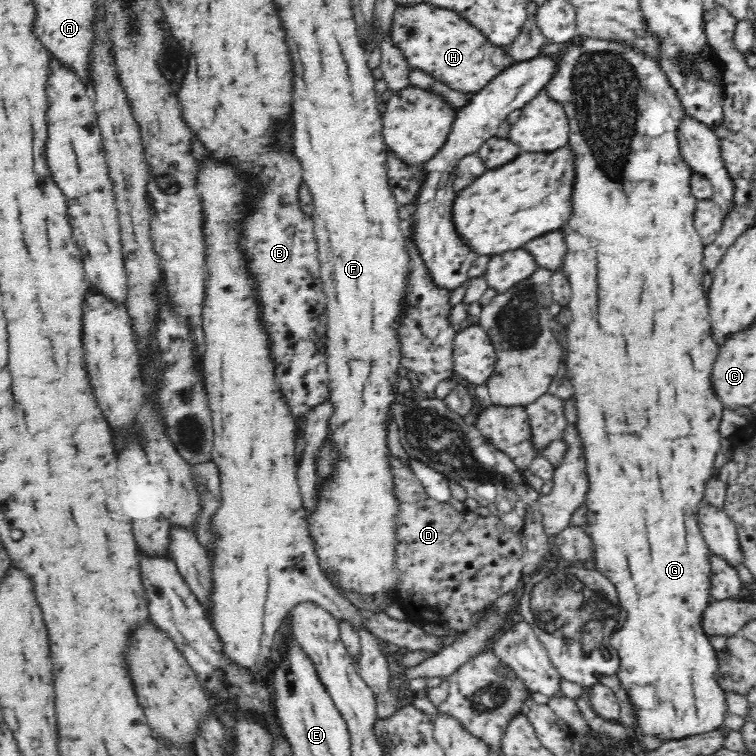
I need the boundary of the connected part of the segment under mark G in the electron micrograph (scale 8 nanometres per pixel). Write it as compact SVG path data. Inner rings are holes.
M591 37L585 38L584 42L580 46L570 46L560 44L543 44L539 48L539 52L543 55L554 55L558 58L558 72L554 74L554 78L550 80L547 84L545 90L550 98L562 106L562 110L566 112L568 116L568 122L570 122L570 150L574 154L574 186L572 186L572 216L568 218L568 222L560 228L562 230L562 236L564 236L564 242L566 242L566 256L563 256L563 261L561 262L562 274L570 280L570 286L572 286L572 300L570 300L570 312L572 312L572 322L568 326L568 334L566 334L566 375L570 378L576 394L574 394L574 400L577 409L577 420L575 422L576 433L578 433L578 443L586 456L586 472L588 472L588 482L590 482L590 492L588 492L586 507L588 512L586 512L586 522L588 525L588 533L590 537L594 539L596 543L596 558L592 563L592 567L600 571L604 576L608 577L614 585L616 585L616 590L618 591L618 599L622 603L622 607L626 607L626 613L628 613L628 618L626 622L622 624L622 628L618 632L614 632L611 644L613 648L620 655L620 668L616 672L617 677L622 681L626 691L630 695L630 701L634 705L634 709L638 713L638 725L640 725L640 733L643 735L656 736L660 740L666 739L677 739L686 735L693 735L694 733L708 732L714 728L718 728L723 724L723 716L726 711L728 711L726 697L724 695L724 690L717 685L717 679L715 678L715 672L717 671L718 661L717 652L710 647L710 642L708 642L708 636L701 630L700 615L701 612L706 608L706 605L710 602L711 598L708 594L709 587L709 562L707 561L707 554L710 550L707 548L705 540L702 538L700 531L697 527L697 522L695 519L695 508L704 500L703 490L704 483L706 479L714 474L713 462L720 444L724 441L719 434L718 426L720 426L720 416L722 416L722 404L718 404L718 400L714 400L714 392L710 388L710 372L712 372L712 364L714 364L714 358L718 354L718 346L716 342L712 340L712 334L710 334L710 322L708 322L708 312L709 312L709 302L706 290L704 290L704 282L702 282L702 275L706 272L703 268L703 254L706 245L701 241L700 235L694 226L694 214L697 208L697 202L699 201L695 196L692 196L692 190L690 190L690 178L692 178L692 170L689 164L682 157L681 148L678 144L678 128L681 127L682 122L684 122L687 116L684 105L682 105L681 96L678 95L678 91L674 88L674 85L670 83L669 76L666 75L664 69L662 69L661 61L654 55L650 55L646 51L638 51L637 48L630 47L626 43L620 41L614 41L612 39L594 39Z

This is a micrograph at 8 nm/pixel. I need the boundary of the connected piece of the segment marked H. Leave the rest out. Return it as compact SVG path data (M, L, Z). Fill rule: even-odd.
M430 3L397 5L391 18L387 36L406 56L407 65L416 71L424 71L455 91L476 93L514 64L505 55L504 48L488 43L478 29L447 8Z

